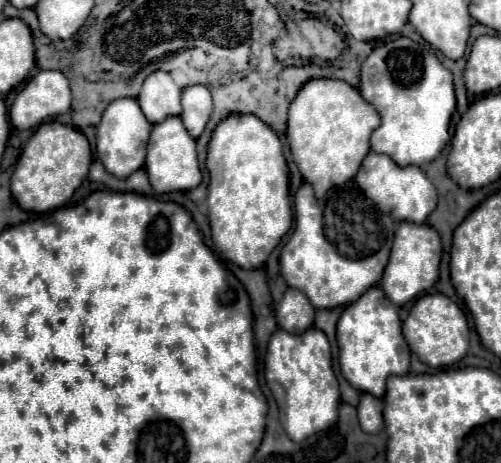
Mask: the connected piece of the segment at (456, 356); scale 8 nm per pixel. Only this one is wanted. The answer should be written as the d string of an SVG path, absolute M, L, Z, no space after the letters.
M434 293L420 297L404 321L404 337L418 359L430 367L448 367L458 363L468 351L468 321L464 311L446 295Z

